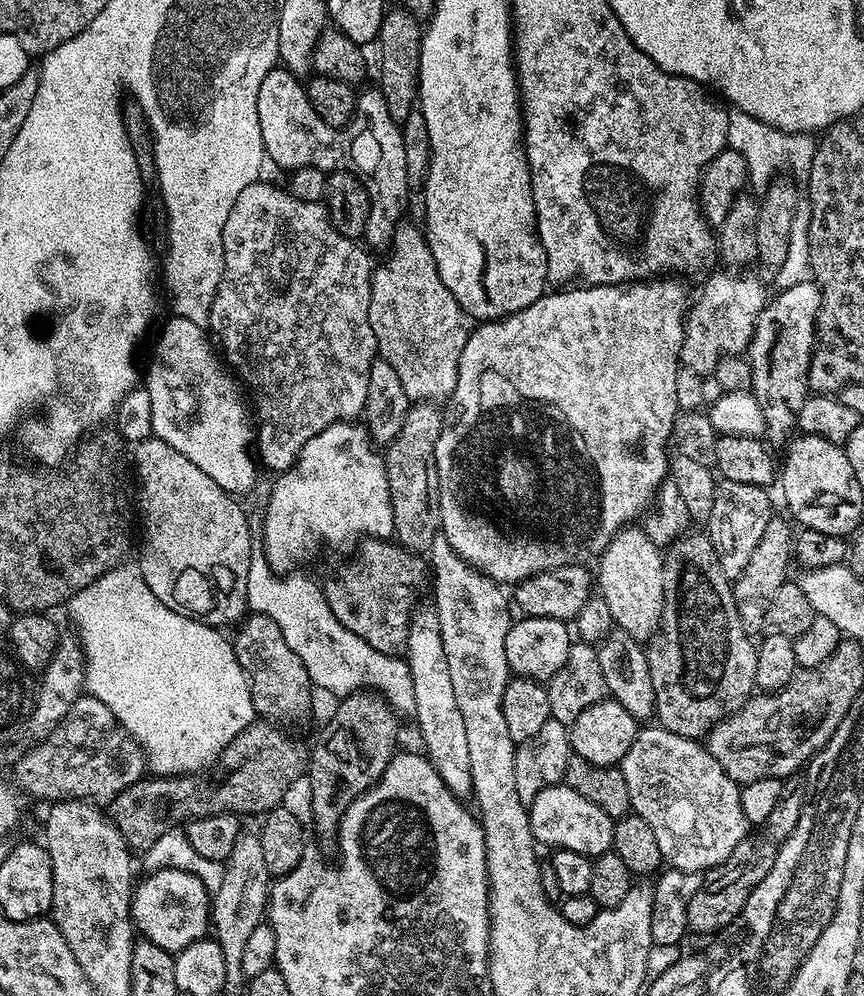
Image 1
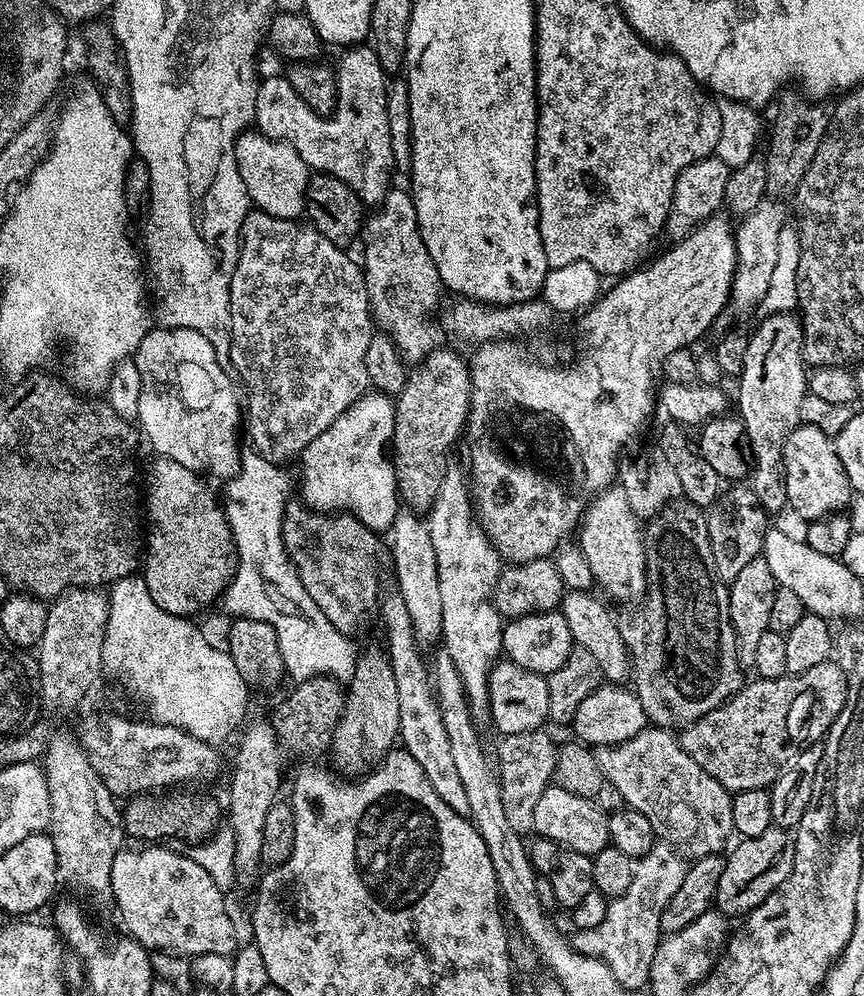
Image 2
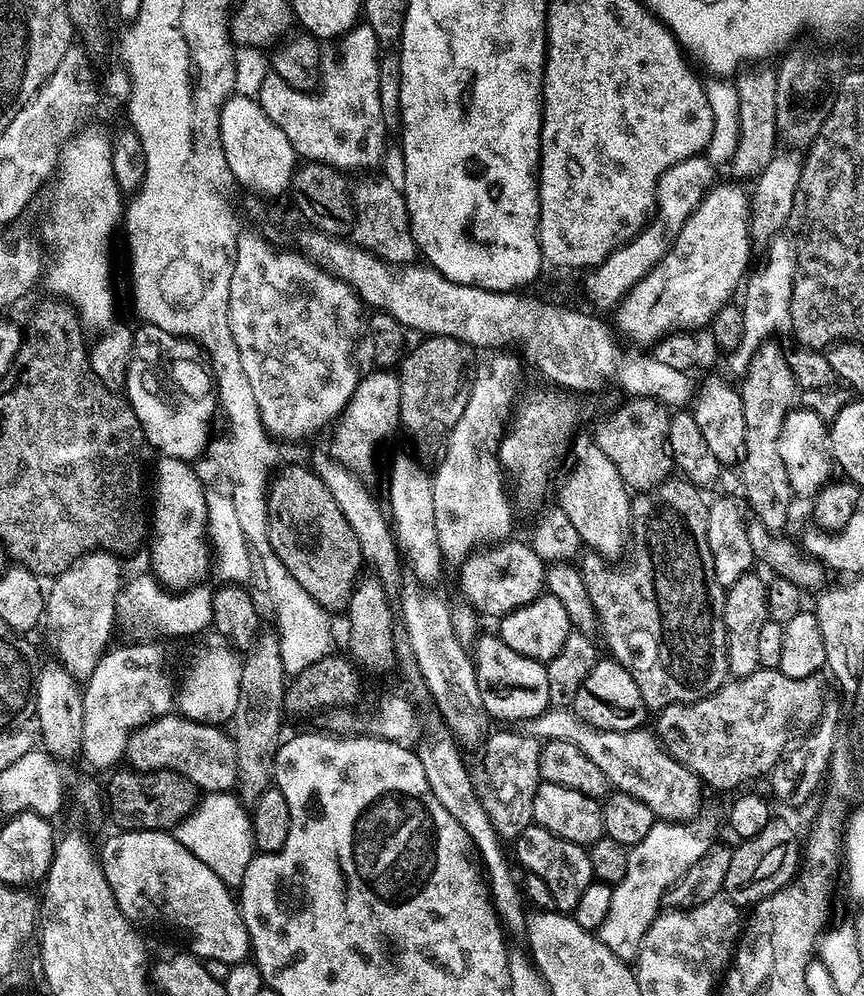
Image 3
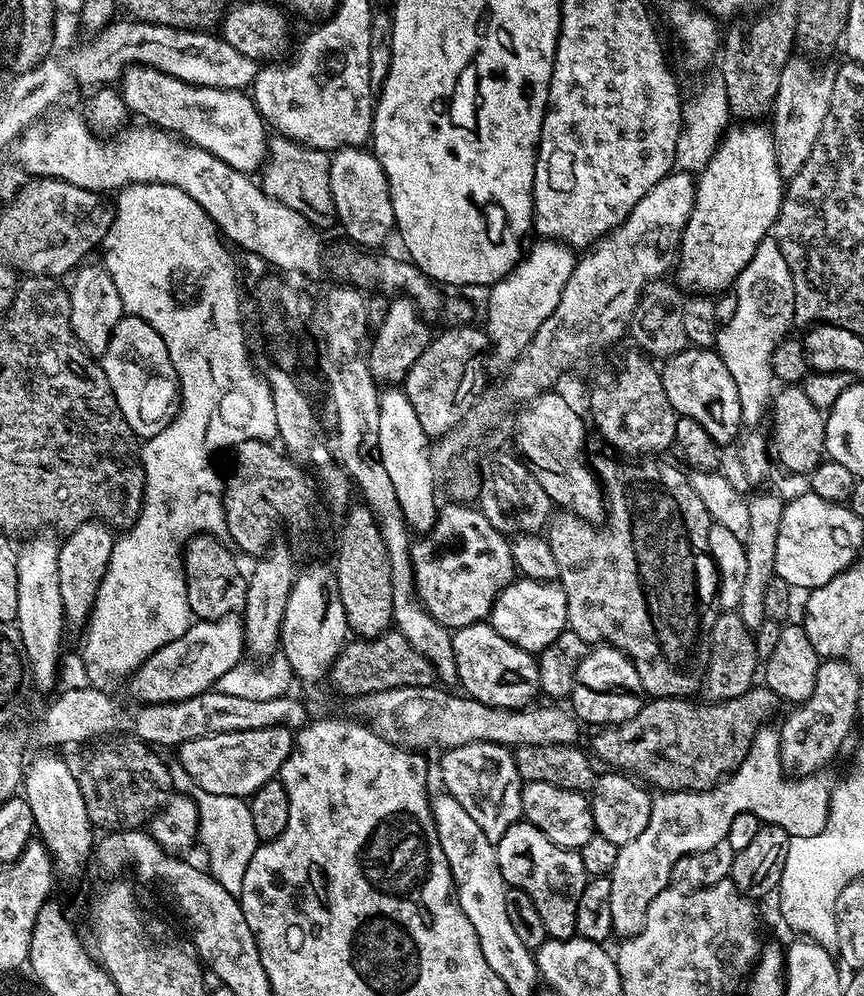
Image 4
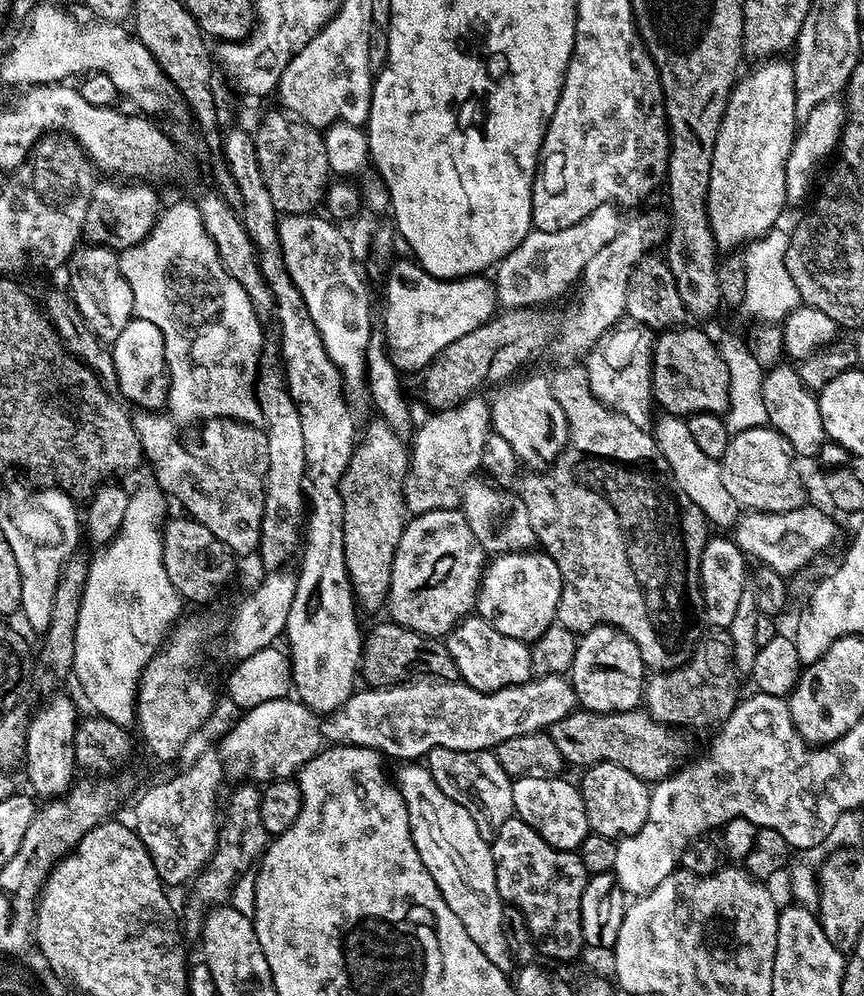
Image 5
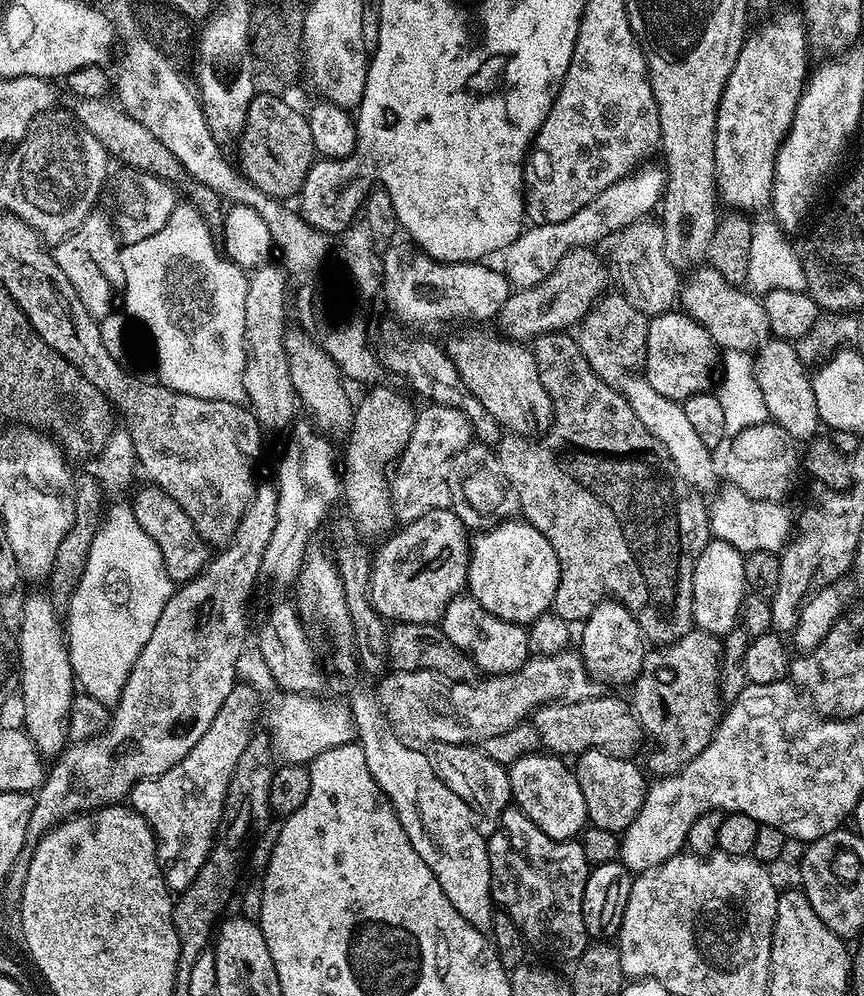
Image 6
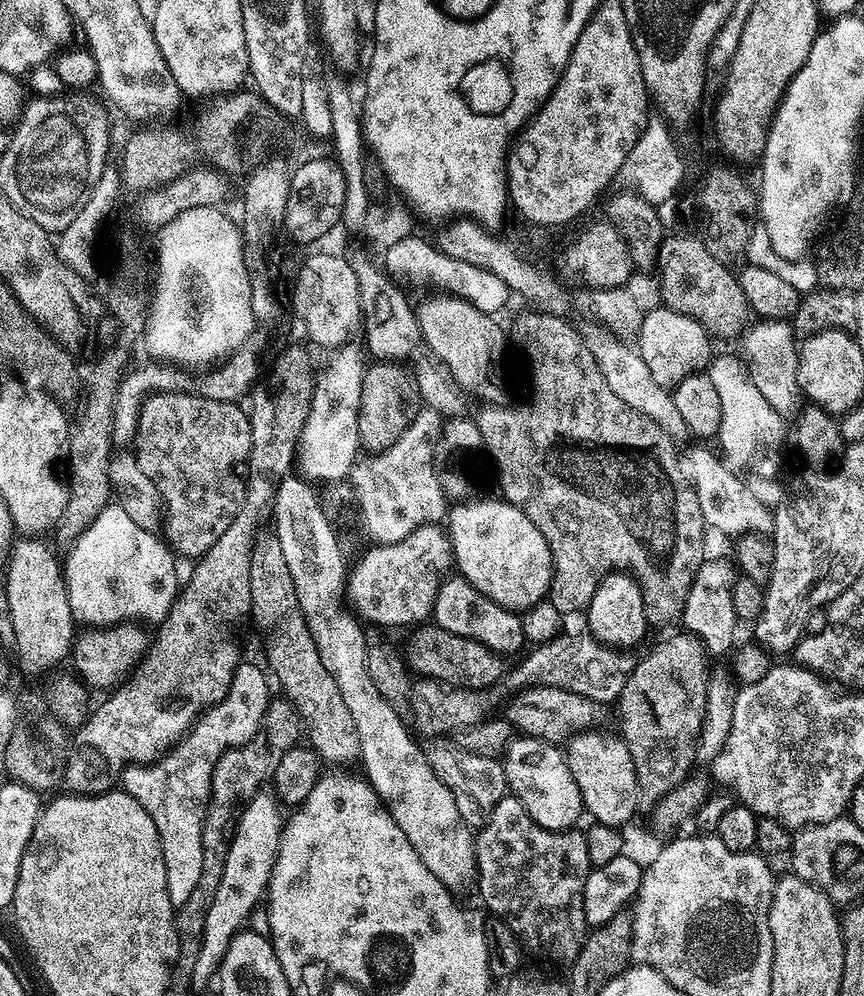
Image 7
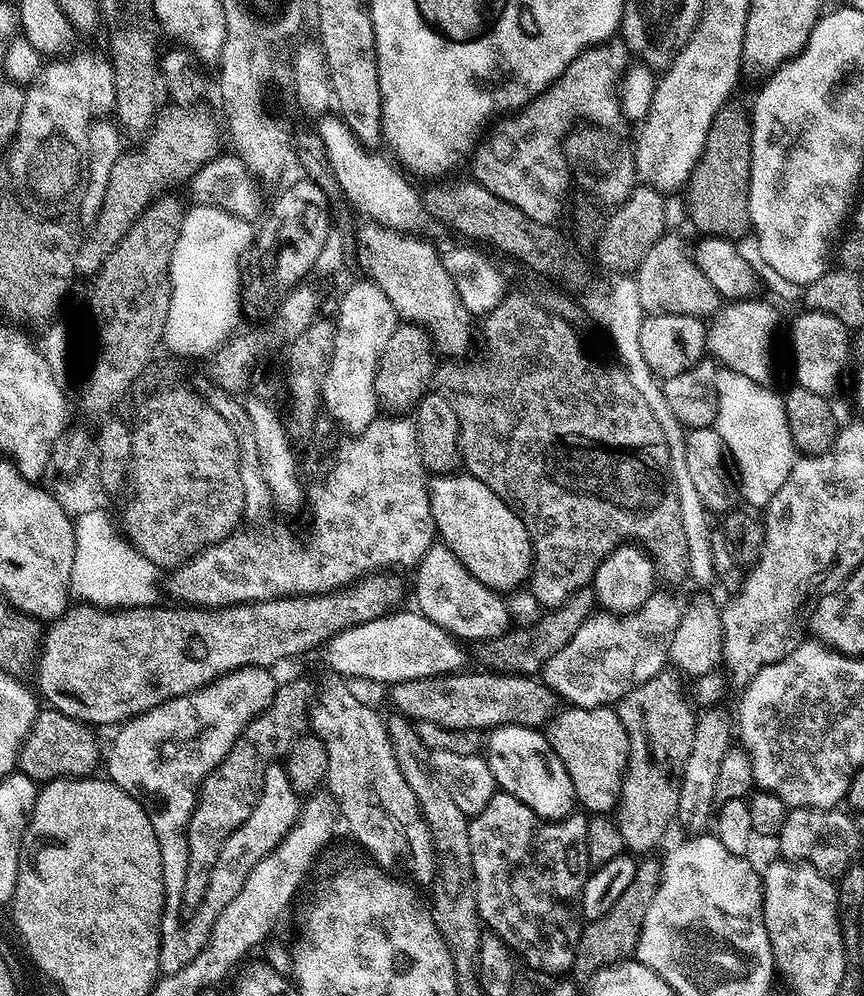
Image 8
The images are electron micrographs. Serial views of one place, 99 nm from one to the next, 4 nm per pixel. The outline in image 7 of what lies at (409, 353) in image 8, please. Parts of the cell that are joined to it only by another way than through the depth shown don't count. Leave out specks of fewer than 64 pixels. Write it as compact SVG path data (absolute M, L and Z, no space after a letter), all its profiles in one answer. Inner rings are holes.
M376 362L367 367L363 378L362 402L358 420L360 443L369 453L381 452L414 422L422 407L419 377L400 362Z

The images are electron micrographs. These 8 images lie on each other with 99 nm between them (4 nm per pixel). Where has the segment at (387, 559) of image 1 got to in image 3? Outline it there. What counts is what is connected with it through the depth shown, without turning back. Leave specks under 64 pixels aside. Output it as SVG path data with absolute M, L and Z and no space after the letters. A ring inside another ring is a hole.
M292 464L289 468L281 467L271 477L268 485L268 541L276 557L292 574L294 582L318 602L318 606L329 614L343 613L348 606L348 599L352 597L352 590L356 586L358 575L361 573L362 559L359 544L355 540L354 531L349 522L338 508L334 498L323 485L311 468L303 464Z

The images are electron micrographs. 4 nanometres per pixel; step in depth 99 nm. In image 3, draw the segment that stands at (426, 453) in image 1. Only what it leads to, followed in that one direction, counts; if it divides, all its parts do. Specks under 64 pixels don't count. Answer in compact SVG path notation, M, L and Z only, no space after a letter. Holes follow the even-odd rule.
M430 336L421 341L398 365L402 390L400 422L405 429L408 427L422 451L439 453L454 422L458 422L462 410L466 410L472 389L474 352L468 345L445 336Z

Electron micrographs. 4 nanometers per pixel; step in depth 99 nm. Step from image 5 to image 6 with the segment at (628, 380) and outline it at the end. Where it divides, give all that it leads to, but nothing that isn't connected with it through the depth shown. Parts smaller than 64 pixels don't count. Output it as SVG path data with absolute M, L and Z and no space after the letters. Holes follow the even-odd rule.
M605 294L597 300L596 305L580 321L575 333L582 354L588 359L592 369L606 381L613 379L612 372L624 374L643 365L649 321L649 317L636 310L624 295L612 295Z

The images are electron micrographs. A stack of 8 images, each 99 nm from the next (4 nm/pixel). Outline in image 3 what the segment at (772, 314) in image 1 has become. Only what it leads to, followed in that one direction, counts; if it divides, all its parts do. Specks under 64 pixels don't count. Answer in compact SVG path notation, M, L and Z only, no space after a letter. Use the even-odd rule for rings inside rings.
M767 342L760 347L742 379L744 381L738 384L738 391L746 414L746 442L744 455L738 464L740 480L744 483L744 496L748 499L750 512L752 507L752 516L770 532L779 533L788 524L794 493L786 466L782 466L782 458L778 458L778 434L782 434L786 414L797 403L798 387L788 369L785 349L780 349L776 342Z

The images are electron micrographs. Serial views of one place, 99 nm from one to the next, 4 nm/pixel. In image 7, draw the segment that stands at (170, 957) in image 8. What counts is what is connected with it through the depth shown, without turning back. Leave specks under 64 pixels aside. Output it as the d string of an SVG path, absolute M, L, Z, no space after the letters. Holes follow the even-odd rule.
M262 790L241 812L238 827L231 837L224 858L224 873L212 909L208 912L208 933L196 963L197 977L217 975L220 959L224 957L224 948L221 946L227 945L237 931L245 927L244 919L248 920L257 911L256 903L265 899L268 879L272 877L272 867L276 865L280 836L284 833L286 823L286 816L280 811L282 805L275 795L271 791Z

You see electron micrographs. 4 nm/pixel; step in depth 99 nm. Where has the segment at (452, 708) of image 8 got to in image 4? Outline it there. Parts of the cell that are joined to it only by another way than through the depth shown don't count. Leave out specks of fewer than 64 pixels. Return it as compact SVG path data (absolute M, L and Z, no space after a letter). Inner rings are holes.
M753 686L738 698L703 702L700 705L688 703L692 702L684 698L649 699L640 707L638 714L634 714L634 718L624 724L604 726L593 731L596 733L592 736L591 755L597 761L600 759L609 769L631 774L647 782L653 789L666 792L702 792L736 771L736 767L746 758L756 733L771 721L768 719L776 712L778 698L769 688Z

